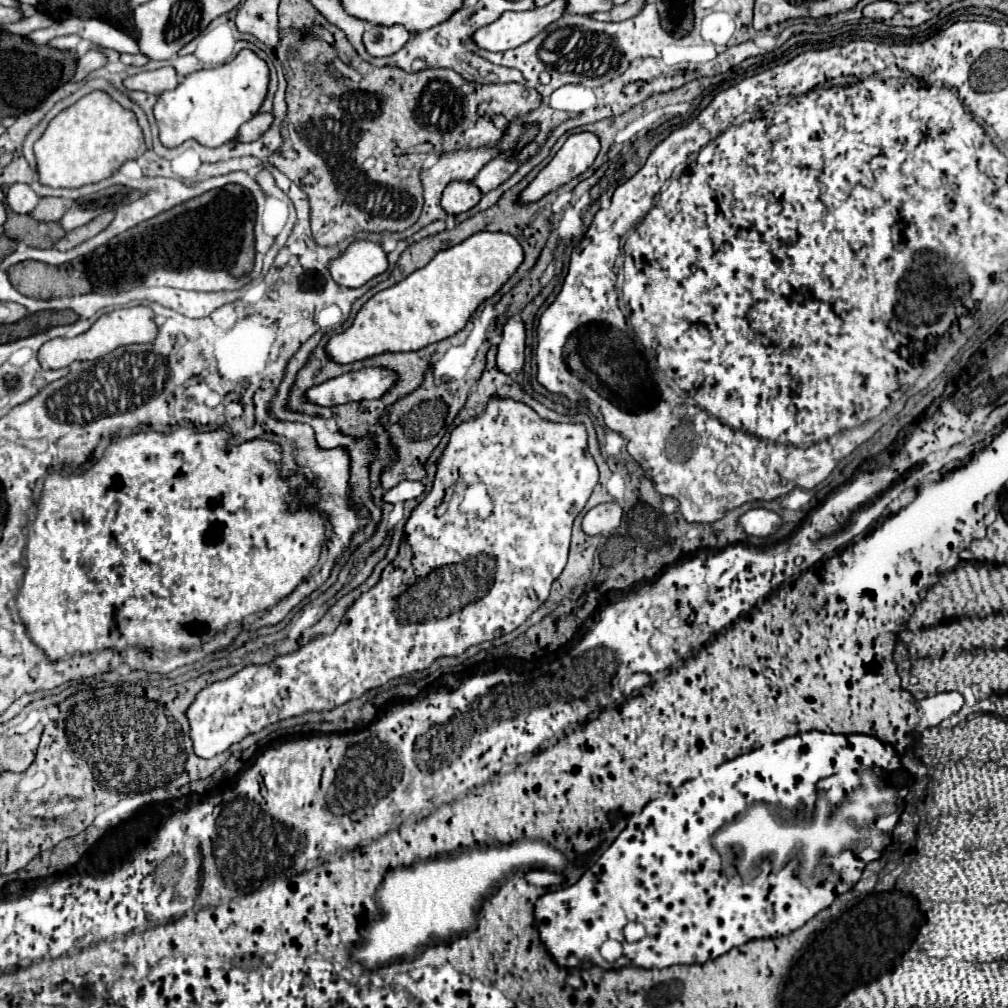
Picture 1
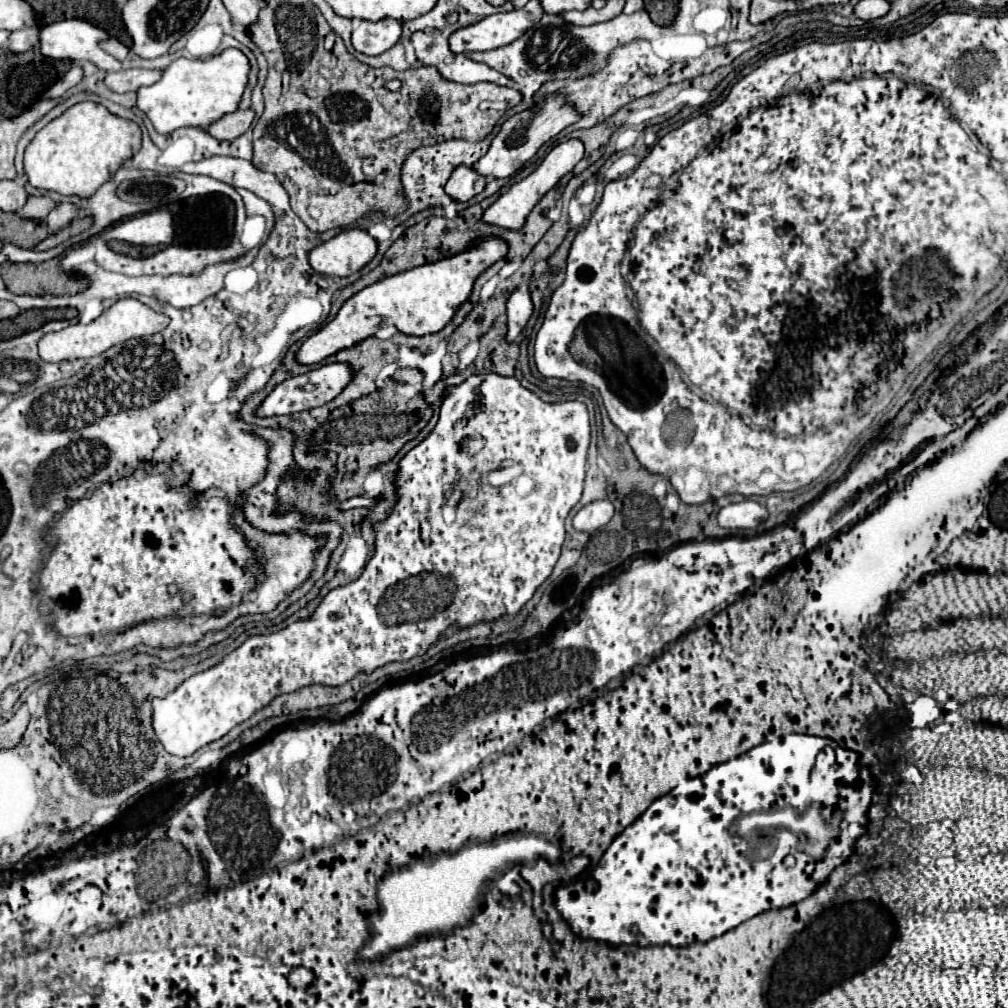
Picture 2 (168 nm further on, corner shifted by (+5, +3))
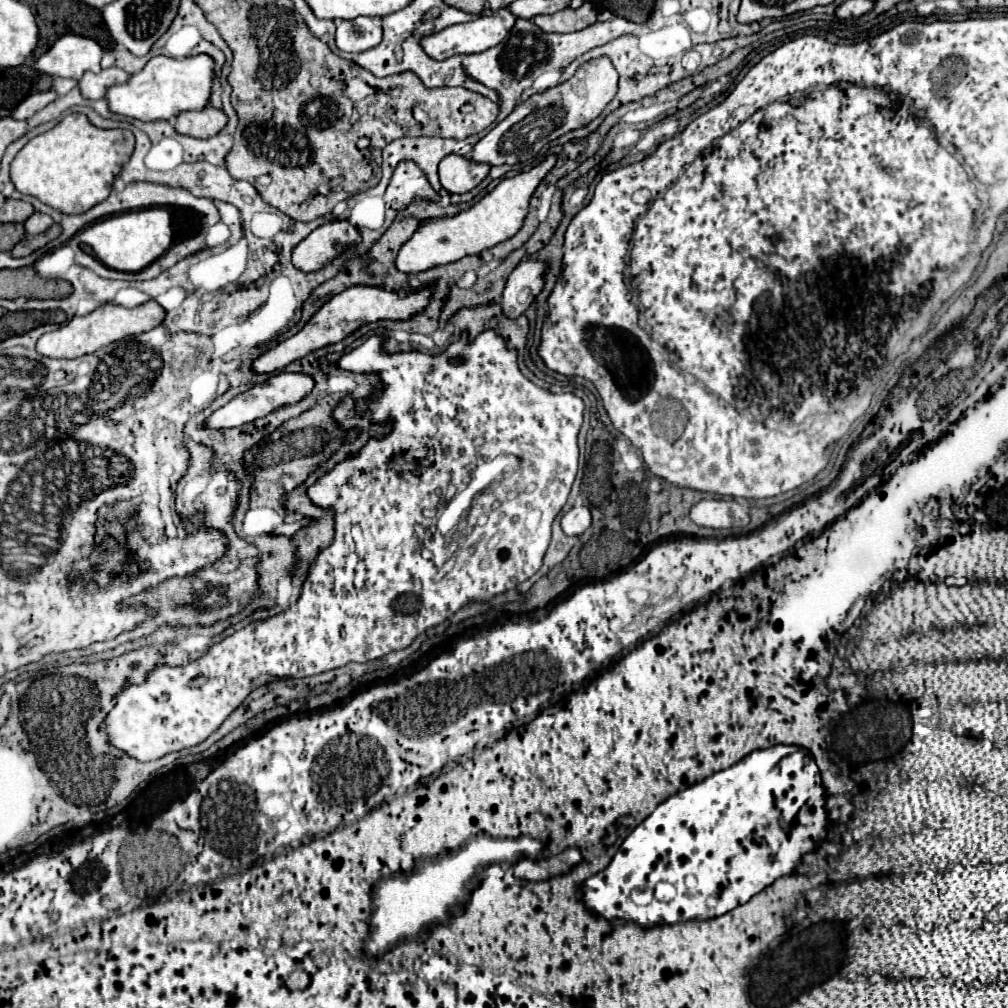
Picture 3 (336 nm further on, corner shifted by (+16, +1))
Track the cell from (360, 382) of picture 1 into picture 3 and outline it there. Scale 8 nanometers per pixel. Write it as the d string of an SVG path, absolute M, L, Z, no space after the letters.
M278 373L274 377L270 377L264 383L258 383L254 387L250 387L248 391L236 395L234 399L230 399L224 407L220 407L218 411L214 411L206 421L204 427L208 429L232 429L232 427L242 427L244 423L256 421L264 415L268 415L270 411L274 411L276 407L288 405L288 403L298 403L300 399L304 399L314 387L314 381L308 375L302 373Z

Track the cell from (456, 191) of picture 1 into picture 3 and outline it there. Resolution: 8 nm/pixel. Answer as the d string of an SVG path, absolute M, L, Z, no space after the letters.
M446 155L440 161L440 183L448 193L466 193L474 189L488 171L488 163L476 163L462 155Z

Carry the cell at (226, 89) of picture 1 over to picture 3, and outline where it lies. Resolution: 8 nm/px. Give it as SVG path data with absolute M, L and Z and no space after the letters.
M194 55L184 59L172 57L152 57L138 73L134 73L126 83L112 85L106 89L108 109L114 115L132 117L140 121L174 119L180 111L194 111L208 107L210 87L212 87L214 61L208 55Z

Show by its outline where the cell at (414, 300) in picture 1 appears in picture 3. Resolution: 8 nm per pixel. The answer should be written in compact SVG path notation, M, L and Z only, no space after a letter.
M364 285L350 287L342 293L338 293L336 297L332 297L332 301L326 301L296 335L280 341L276 347L272 347L266 353L262 353L260 357L256 357L252 363L252 371L256 371L256 373L280 371L286 365L290 365L292 361L302 359L316 349L322 349L326 345L342 341L352 329L358 329L364 323L372 323L372 321L380 321L380 319L394 319L394 321L408 319L412 313L418 313L428 305L430 295L432 295L430 285L424 287L422 291L414 291L410 295L400 295L394 291L380 289L380 287L364 287Z

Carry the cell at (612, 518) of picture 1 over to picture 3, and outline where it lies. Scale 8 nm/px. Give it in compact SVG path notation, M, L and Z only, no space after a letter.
M574 505L568 513L562 515L562 531L566 535L582 535L590 527L592 515L584 505Z

